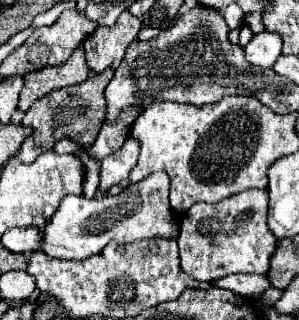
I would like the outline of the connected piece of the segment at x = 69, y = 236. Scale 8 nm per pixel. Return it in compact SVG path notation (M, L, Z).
M154 172L146 180L122 190L120 196L84 198L64 196L58 210L42 228L40 250L52 258L84 260L98 254L108 242L134 242L144 238L176 238L178 228L172 208L168 204L168 176L166 172Z

